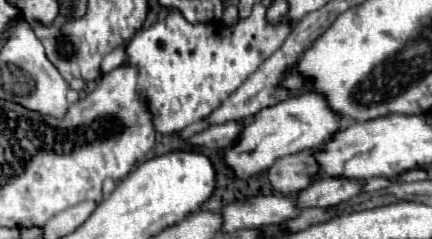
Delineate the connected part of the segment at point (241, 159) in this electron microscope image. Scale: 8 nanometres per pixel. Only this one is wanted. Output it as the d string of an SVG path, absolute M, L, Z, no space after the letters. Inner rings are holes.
M304 90L300 94L290 96L288 100L280 102L280 104L276 104L276 106L270 106L270 108L258 112L254 116L254 122L244 128L240 142L234 148L228 148L226 150L226 162L234 168L234 172L238 174L238 178L250 178L250 176L256 176L256 174L268 170L282 156L296 154L296 152L310 150L310 148L322 148L338 132L340 132L340 116L330 108L330 104L324 98L324 94L320 94L316 90Z

